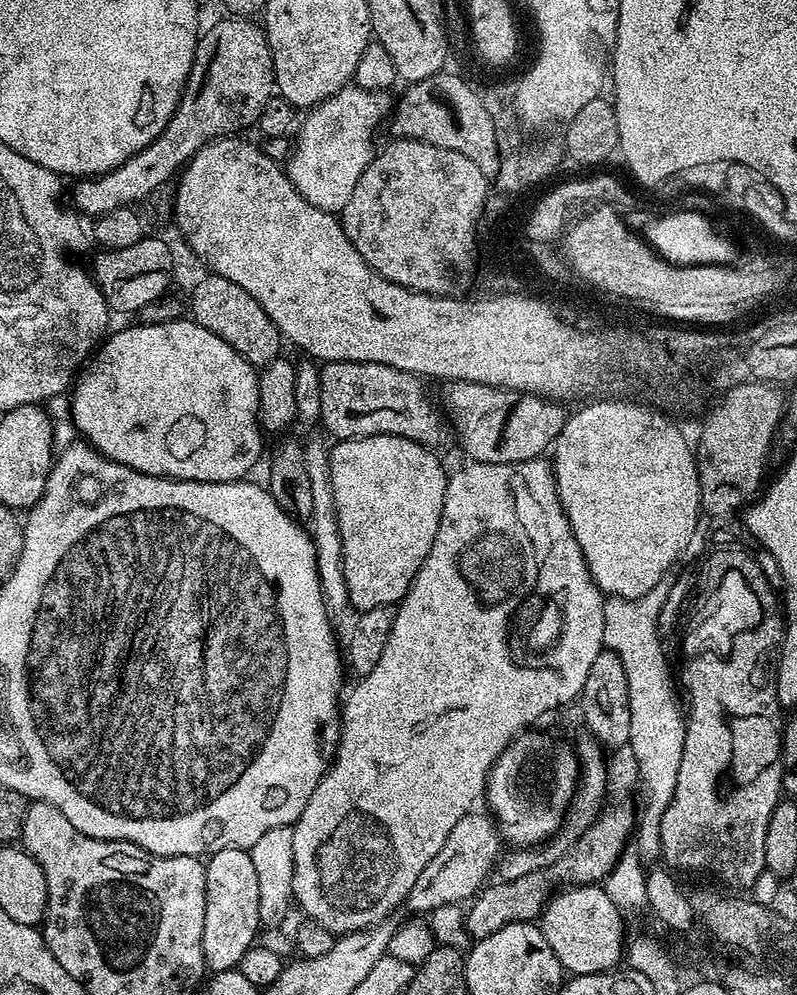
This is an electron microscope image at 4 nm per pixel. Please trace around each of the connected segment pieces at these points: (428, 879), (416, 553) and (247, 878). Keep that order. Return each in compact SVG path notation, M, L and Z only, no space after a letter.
M471 812L463 816L442 844L441 850L414 882L413 889L402 902L406 906L404 912L410 916L417 916L420 912L428 914L440 906L460 904L471 899L487 881L486 876L498 856L500 844L499 829L487 813Z
M382 434L381 436L367 436L366 438L354 438L353 440L341 440L331 445L328 453L328 465L330 466L330 486L334 494L334 506L336 507L336 521L342 538L342 558L344 559L344 573L346 574L346 590L348 591L348 603L357 613L366 610L374 610L378 606L387 608L399 605L400 601L410 590L422 562L426 562L426 554L430 554L430 546L434 546L434 534L438 534L438 522L442 518L442 506L446 498L446 486L449 473L444 472L440 460L435 456L433 449L426 444L419 444L410 438Z
M246 848L218 850L207 857L206 922L202 922L202 954L209 973L239 969L246 950L254 947L262 925L258 914L258 878L252 854Z

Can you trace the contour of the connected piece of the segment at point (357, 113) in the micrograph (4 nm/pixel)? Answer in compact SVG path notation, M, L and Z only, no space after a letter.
M355 86L338 90L330 98L307 113L308 116L299 125L295 133L296 144L291 145L286 160L286 171L290 182L314 206L322 210L339 214L344 211L358 178L372 161L374 147L372 139L376 136L376 127L385 123L386 117L394 107L394 100L388 92L367 92Z

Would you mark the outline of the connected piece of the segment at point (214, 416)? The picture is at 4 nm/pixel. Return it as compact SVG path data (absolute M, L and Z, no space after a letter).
M191 318L158 322L157 324L136 322L133 328L124 328L121 332L114 332L99 345L98 351L87 361L86 367L79 373L78 379L71 389L72 423L75 424L77 433L106 459L130 466L142 474L167 476L169 480L193 480L194 482L218 482L219 484L245 479L249 475L248 471L260 460L262 425L258 406L260 377L257 369L250 362L246 362L246 358L242 358L242 354L238 354L229 344L222 342L222 338L218 338L218 334L210 334L210 330L198 326L196 321Z

